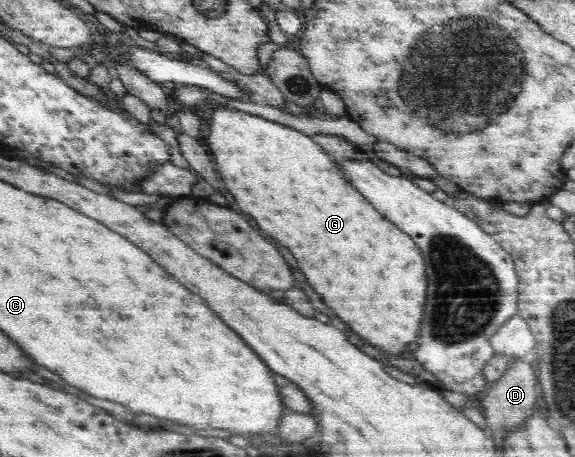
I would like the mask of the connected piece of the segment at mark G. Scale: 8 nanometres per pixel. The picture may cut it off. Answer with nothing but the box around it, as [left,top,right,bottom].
[208,109,426,355]

